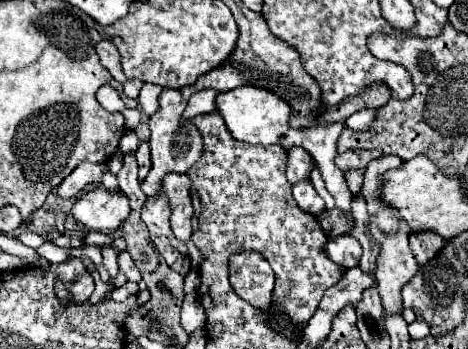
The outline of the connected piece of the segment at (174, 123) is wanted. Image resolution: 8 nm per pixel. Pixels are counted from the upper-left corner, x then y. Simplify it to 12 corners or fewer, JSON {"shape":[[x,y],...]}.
{"shape":[[165,88],[149,118],[153,168],[141,190],[163,194],[163,178],[201,156],[187,102]]}

